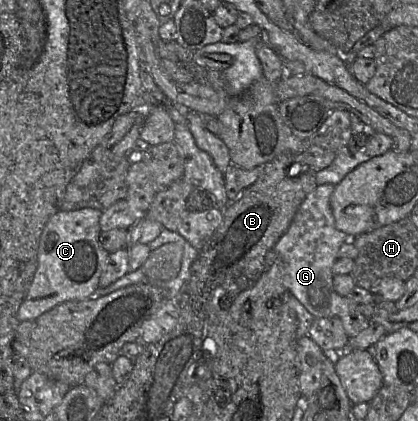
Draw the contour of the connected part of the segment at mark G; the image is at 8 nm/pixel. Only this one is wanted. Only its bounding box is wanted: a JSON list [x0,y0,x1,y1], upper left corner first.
[274,184,376,319]

